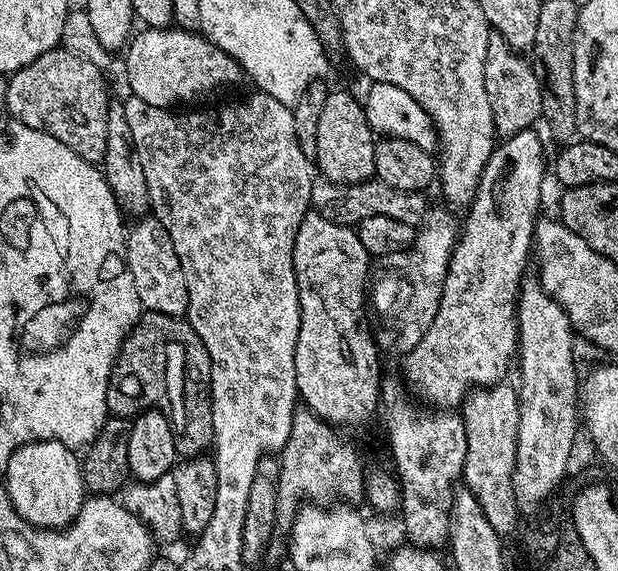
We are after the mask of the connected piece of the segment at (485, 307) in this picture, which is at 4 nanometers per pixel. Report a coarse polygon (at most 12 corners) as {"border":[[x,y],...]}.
{"border":[[535,129],[503,139],[438,312],[403,360],[437,409],[499,385],[544,184]]}

